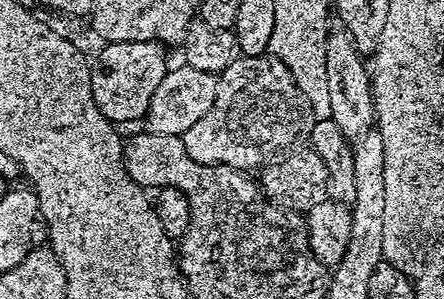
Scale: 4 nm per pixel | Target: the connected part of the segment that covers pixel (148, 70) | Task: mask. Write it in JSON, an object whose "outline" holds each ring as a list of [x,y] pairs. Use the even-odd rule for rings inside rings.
{"outline":[[[147,43],[112,44],[100,54],[100,67],[91,71],[92,99],[100,115],[113,124],[136,122],[145,117],[154,92],[165,85],[168,62],[160,50]]]}

